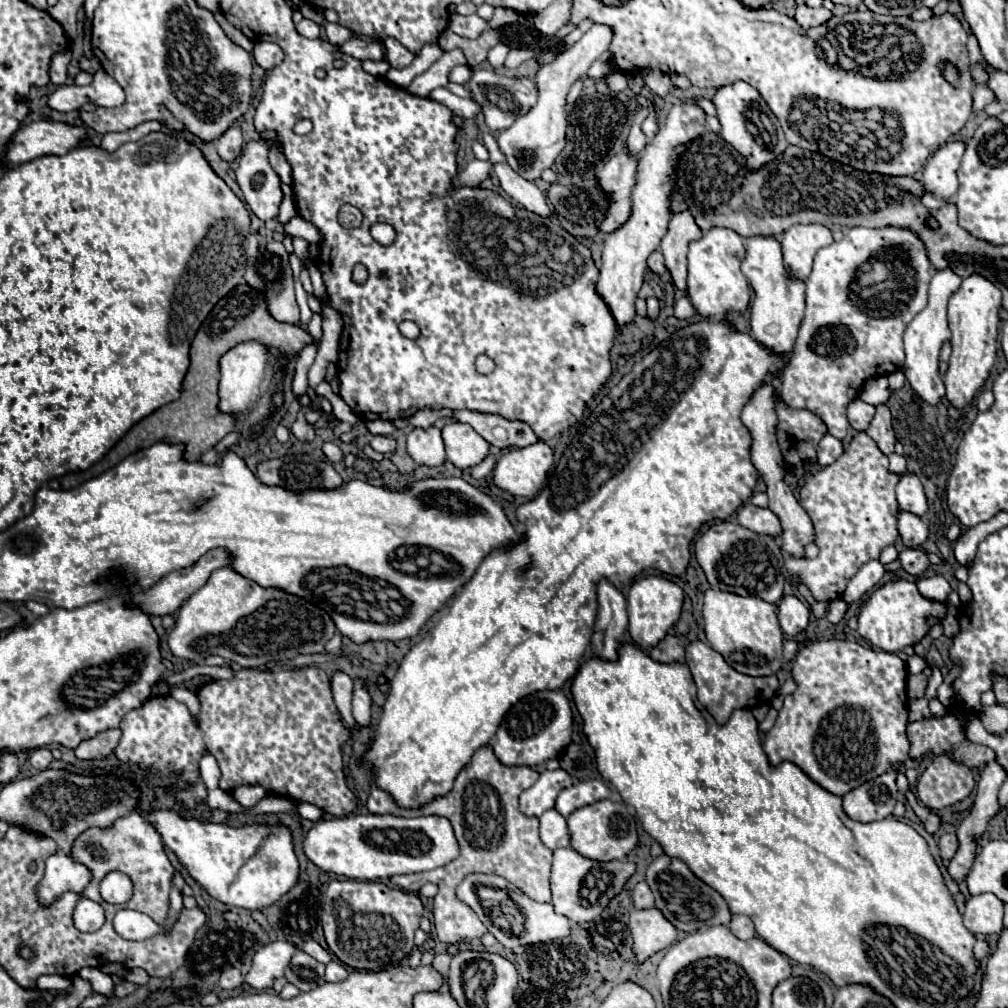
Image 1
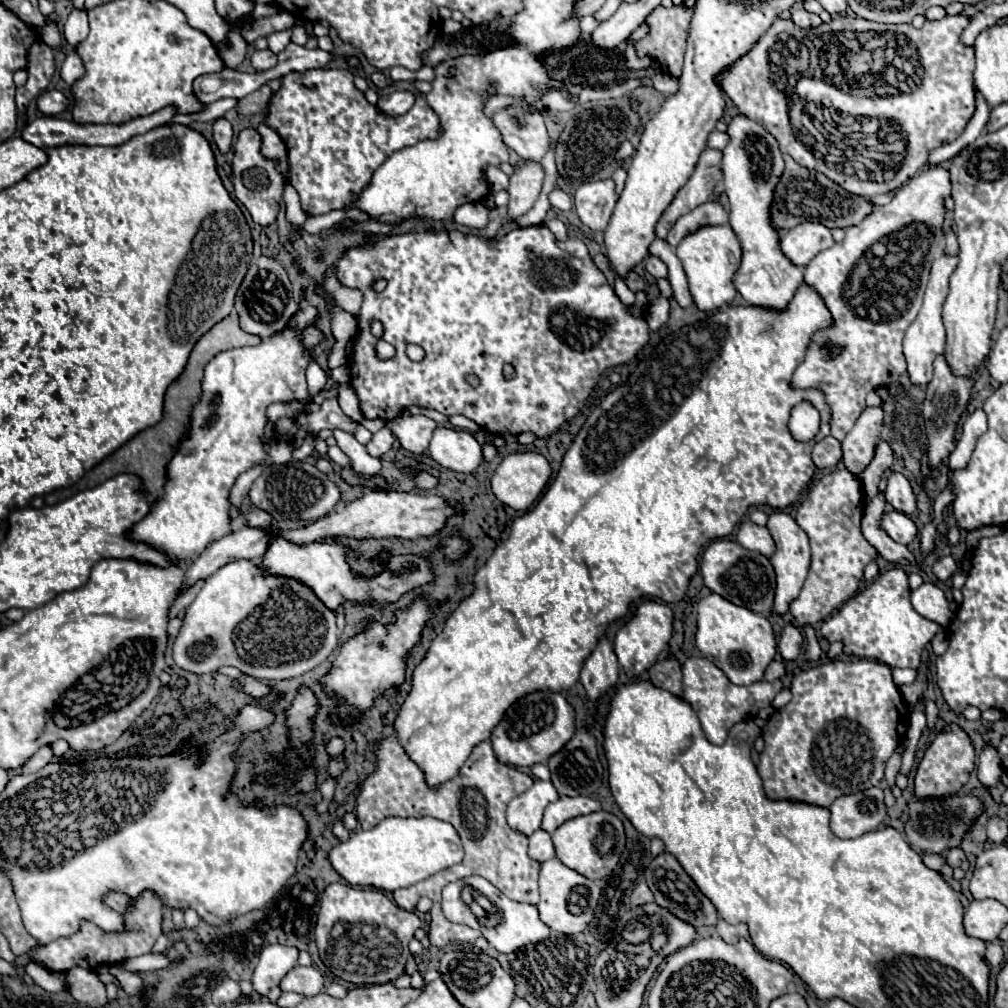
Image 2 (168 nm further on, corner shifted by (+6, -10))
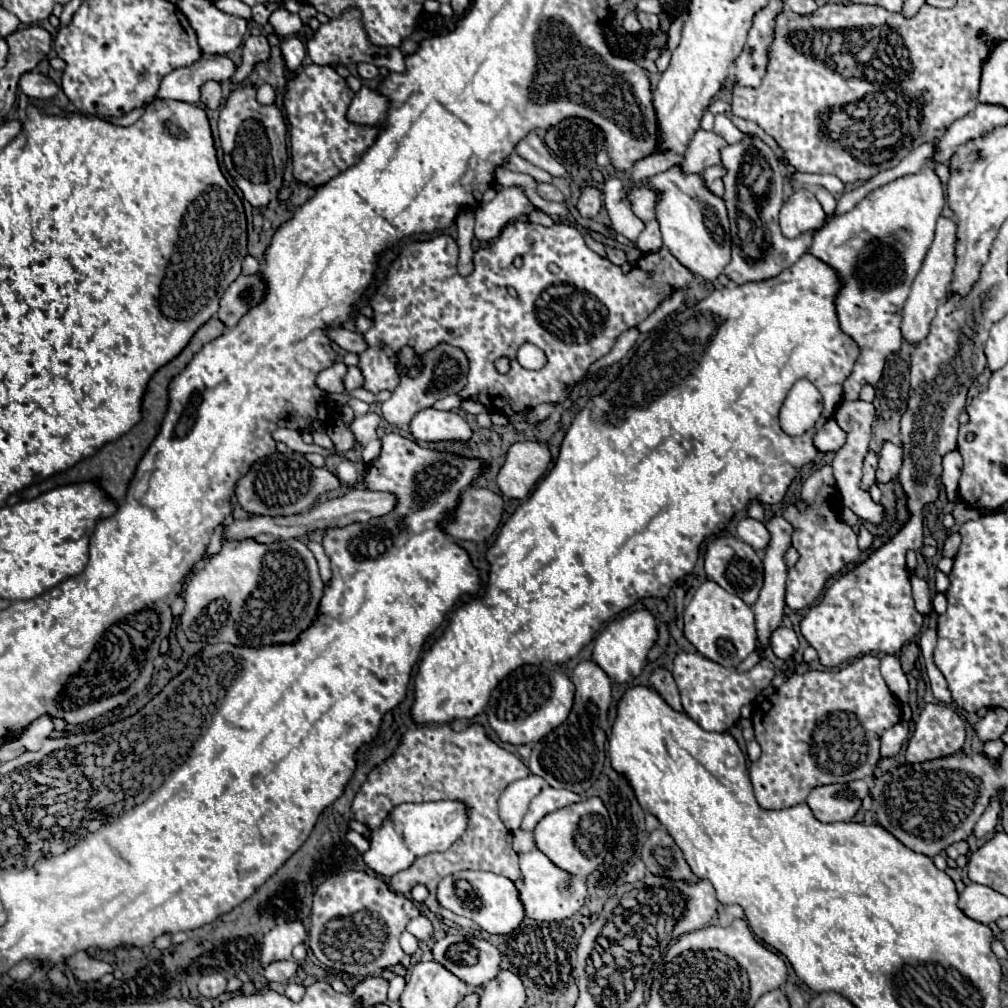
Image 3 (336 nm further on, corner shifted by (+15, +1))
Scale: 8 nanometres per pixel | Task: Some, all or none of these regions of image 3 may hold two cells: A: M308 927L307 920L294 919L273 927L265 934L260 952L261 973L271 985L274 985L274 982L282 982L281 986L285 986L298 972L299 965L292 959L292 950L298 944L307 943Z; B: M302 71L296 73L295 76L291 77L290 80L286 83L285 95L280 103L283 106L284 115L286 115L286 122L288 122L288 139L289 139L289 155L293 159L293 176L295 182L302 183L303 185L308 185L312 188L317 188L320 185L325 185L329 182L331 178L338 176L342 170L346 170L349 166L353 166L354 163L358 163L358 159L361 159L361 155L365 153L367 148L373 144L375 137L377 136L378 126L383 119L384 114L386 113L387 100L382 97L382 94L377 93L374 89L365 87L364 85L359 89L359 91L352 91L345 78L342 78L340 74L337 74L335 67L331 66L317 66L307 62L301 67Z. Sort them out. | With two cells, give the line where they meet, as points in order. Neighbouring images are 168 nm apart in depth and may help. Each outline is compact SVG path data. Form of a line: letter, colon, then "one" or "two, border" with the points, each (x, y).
A: two, border (291, 959), (274, 960), (262, 967)
B: two, border (354, 91), (345, 108), (345, 118), (352, 124), (377, 126)

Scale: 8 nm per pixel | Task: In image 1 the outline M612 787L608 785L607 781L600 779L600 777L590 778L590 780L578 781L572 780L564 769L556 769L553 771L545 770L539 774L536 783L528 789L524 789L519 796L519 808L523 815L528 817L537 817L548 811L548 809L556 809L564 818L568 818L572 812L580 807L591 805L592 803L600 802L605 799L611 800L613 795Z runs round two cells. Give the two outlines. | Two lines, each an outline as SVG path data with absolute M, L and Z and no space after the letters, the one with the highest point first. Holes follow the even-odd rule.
M564 769L543 771L534 785L520 793L520 812L528 817L540 818L548 809L553 809L560 791L571 787L573 782Z
M600 777L584 781L575 780L571 787L560 791L553 808L560 812L564 818L568 818L572 812L580 807L605 799L611 800L613 795L610 794L610 791L613 793L612 787Z

